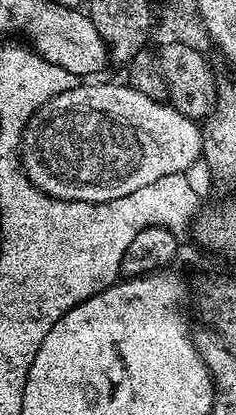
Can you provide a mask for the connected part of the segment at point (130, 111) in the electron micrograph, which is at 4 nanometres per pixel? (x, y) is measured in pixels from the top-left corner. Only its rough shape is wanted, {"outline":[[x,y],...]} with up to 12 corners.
{"outline":[[78,82],[22,130],[26,177],[108,202],[200,156],[199,125]]}

